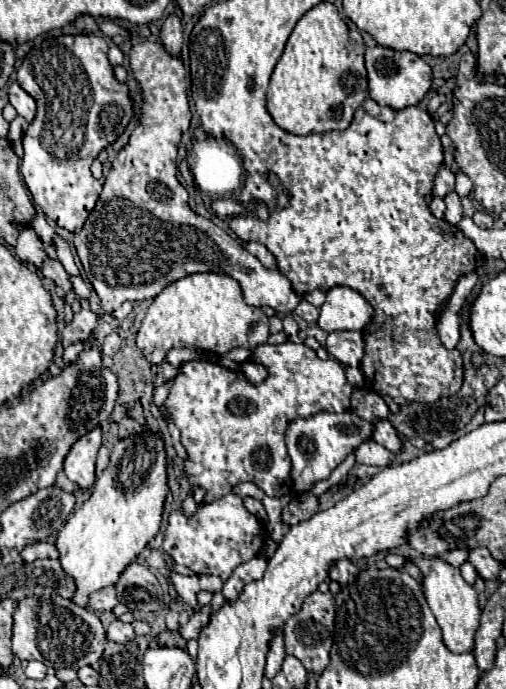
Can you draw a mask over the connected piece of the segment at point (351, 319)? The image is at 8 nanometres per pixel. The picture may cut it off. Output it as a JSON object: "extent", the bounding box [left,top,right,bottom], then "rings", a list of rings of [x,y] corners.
{"extent":[317,286,373,332],"rings":[[[335,286],[325,296],[317,324],[325,332],[363,330],[369,316],[373,316],[373,308],[359,292],[345,286]]]}

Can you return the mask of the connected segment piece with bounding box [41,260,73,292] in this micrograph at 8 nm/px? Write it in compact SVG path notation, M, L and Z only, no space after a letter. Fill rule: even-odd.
M47 260L41 268L41 274L45 278L51 278L57 286L61 286L65 292L71 292L73 286L71 286L71 280L69 280L69 274L65 272L65 268L61 266L61 262L57 260Z

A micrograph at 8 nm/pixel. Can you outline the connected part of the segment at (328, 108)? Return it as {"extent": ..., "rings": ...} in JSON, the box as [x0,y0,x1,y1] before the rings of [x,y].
{"extent":[267,2,367,134],"rings":[[[321,2],[311,8],[293,28],[287,46],[271,74],[271,84],[267,90],[267,110],[273,120],[291,134],[315,134],[349,128],[355,110],[367,98],[367,70],[363,54],[365,44],[357,44],[355,40],[351,40],[347,24],[339,18],[339,12],[331,2]]]}

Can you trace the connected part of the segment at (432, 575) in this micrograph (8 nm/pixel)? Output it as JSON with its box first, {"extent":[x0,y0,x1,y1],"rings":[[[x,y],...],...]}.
{"extent":[413,558,481,654],"rings":[[[415,558],[413,562],[423,572],[425,598],[427,598],[427,604],[429,604],[433,616],[437,618],[437,624],[441,626],[443,644],[453,654],[473,652],[473,648],[475,648],[475,632],[479,628],[479,618],[481,618],[481,610],[479,610],[475,588],[461,578],[459,568],[453,568],[451,564],[445,564],[445,560],[441,560],[441,558],[435,558],[435,560]]]}

